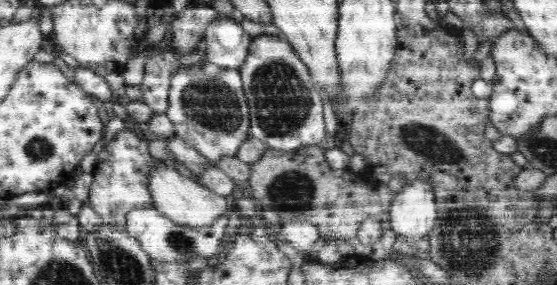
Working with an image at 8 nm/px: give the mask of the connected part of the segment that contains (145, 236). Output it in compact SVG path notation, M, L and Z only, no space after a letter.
M154 206L149 208L137 208L126 216L126 231L136 238L141 248L150 256L151 260L163 262L178 260L179 262L191 262L195 256L202 256L214 260L225 242L225 228L227 218L219 218L215 224L206 227L188 227L180 225L174 220L161 214Z

